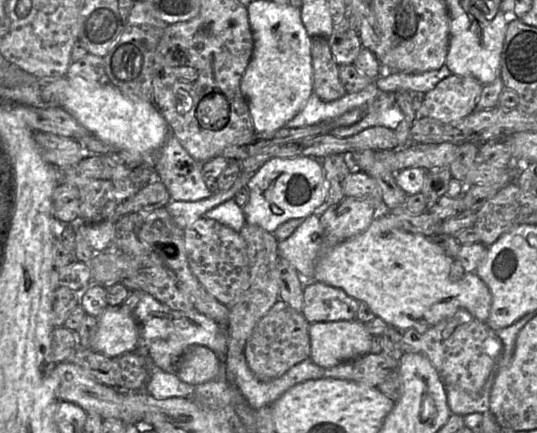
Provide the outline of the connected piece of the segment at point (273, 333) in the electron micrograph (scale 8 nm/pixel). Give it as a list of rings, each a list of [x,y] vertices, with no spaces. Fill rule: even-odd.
[[[278,300],[259,320],[247,340],[244,356],[252,373],[268,381],[285,374],[291,367],[310,357],[309,325],[302,313]]]

